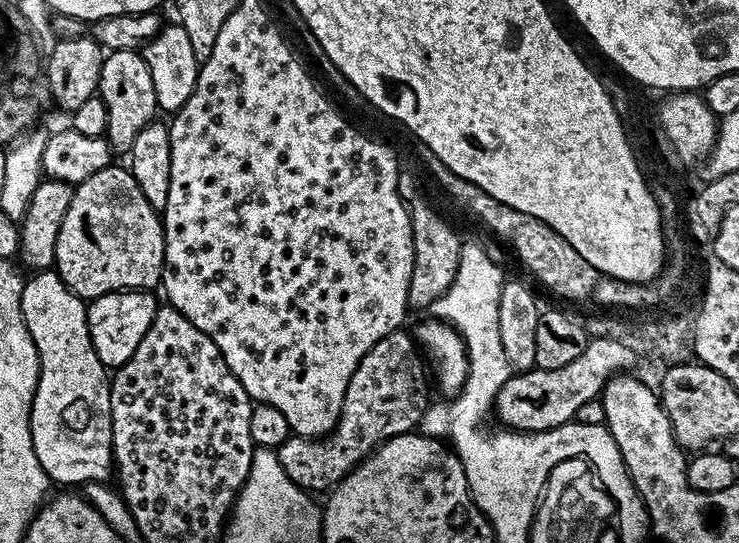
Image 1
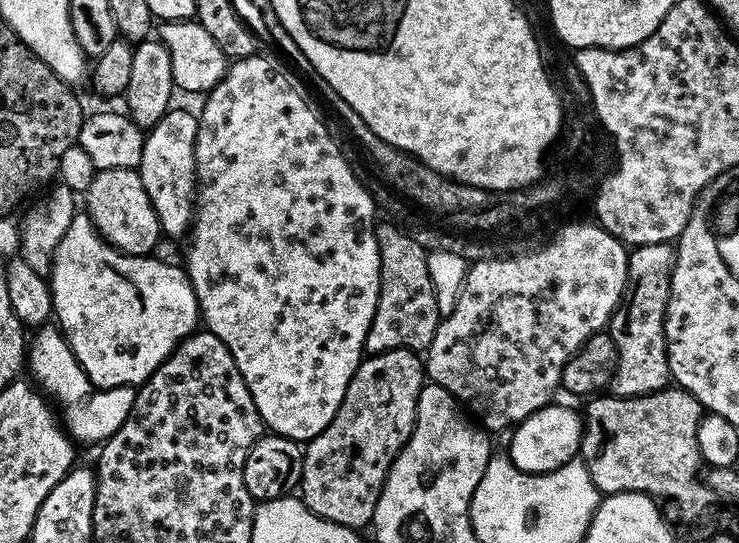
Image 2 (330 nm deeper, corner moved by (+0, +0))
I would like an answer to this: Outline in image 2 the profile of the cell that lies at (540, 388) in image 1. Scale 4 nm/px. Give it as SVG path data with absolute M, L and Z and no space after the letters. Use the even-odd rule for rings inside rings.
M642 244L633 247L628 253L628 277L620 305L614 310L612 321L607 331L614 338L614 346L618 350L616 372L612 376L610 392L613 396L641 396L657 392L669 387L670 373L668 370L668 347L664 337L664 319L668 305L668 291L672 281L672 262L674 248L667 244Z

